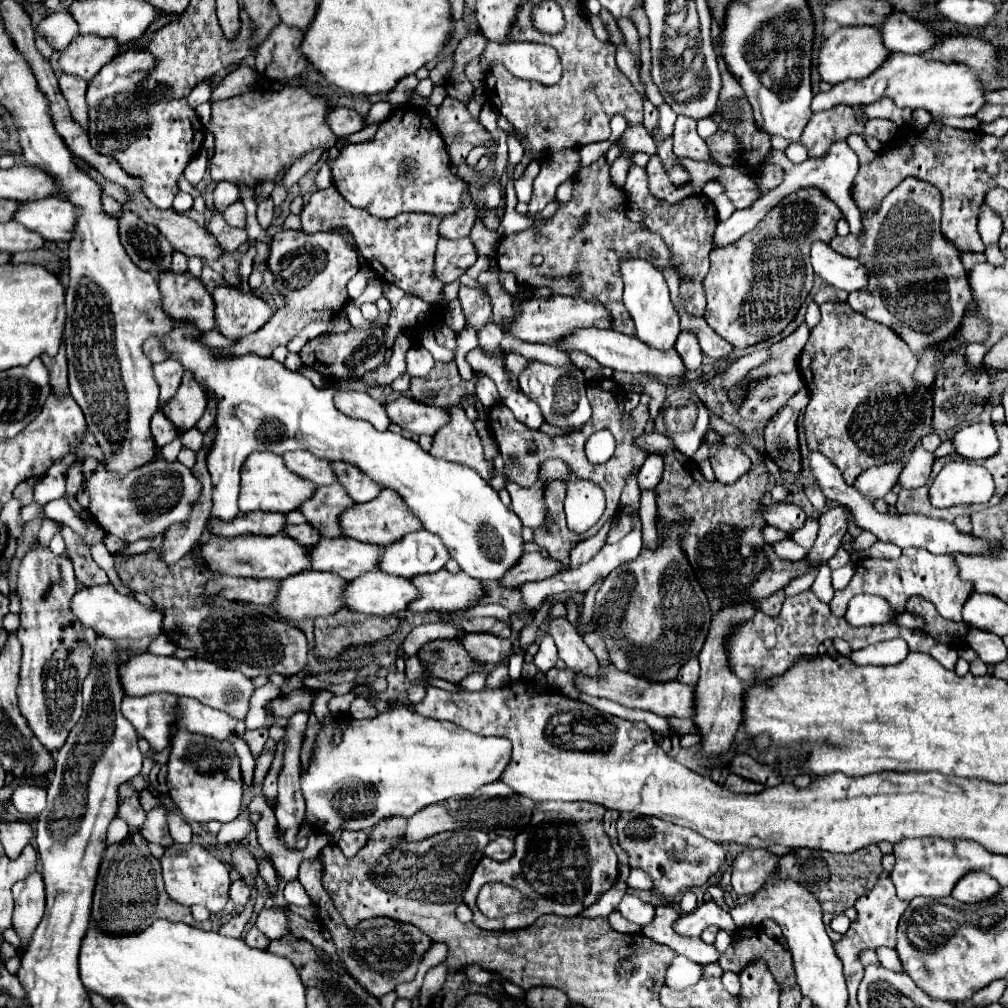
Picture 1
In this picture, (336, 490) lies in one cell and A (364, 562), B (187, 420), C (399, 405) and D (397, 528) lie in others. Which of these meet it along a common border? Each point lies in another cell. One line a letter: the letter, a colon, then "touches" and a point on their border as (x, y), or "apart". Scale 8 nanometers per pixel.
A: touches (332, 537)
B: apart
C: apart
D: touches (342, 515)

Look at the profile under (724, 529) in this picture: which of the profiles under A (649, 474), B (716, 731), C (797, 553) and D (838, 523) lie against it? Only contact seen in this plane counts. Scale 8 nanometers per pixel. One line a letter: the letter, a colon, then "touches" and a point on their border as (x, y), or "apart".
A: touches (662, 467)
B: touches (735, 603)
C: touches (784, 557)
D: touches (807, 563)

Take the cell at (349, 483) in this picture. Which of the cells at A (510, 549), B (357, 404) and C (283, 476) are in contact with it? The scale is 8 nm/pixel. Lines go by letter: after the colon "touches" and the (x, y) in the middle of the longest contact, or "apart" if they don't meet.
A: touches (361, 471)
B: apart
C: apart

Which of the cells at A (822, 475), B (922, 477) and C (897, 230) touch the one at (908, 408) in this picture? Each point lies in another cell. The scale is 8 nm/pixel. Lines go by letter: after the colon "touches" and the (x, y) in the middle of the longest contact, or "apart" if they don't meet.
A: touches (833, 465)
B: touches (912, 451)
C: touches (884, 326)

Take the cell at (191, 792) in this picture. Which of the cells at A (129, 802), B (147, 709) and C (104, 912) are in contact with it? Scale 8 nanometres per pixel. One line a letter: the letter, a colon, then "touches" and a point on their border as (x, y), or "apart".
A: apart
B: touches (170, 737)
C: apart

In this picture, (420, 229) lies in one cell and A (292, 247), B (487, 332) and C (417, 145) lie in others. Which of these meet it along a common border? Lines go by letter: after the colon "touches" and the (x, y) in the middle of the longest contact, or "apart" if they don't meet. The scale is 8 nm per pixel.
A: touches (317, 231)
B: apart
C: touches (380, 217)

